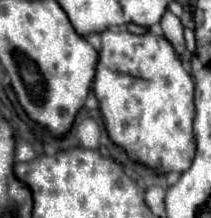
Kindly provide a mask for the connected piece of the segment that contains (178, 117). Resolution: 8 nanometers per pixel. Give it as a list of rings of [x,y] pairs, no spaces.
[[[109,29],[100,35],[102,48],[93,90],[97,94],[109,138],[123,146],[131,158],[147,164],[149,168],[185,172],[195,154],[193,76],[183,68],[183,62],[167,38],[155,30],[131,34],[127,30],[115,32]]]

